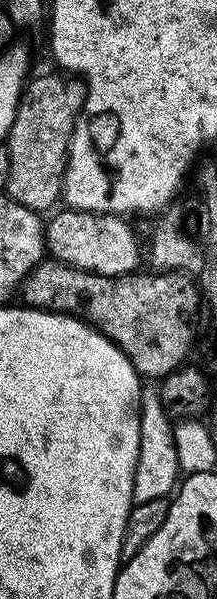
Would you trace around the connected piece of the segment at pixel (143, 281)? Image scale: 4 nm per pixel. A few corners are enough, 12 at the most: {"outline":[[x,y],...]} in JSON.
{"outline":[[44,259],[24,306],[95,326],[140,378],[188,360],[186,273],[110,277]]}

